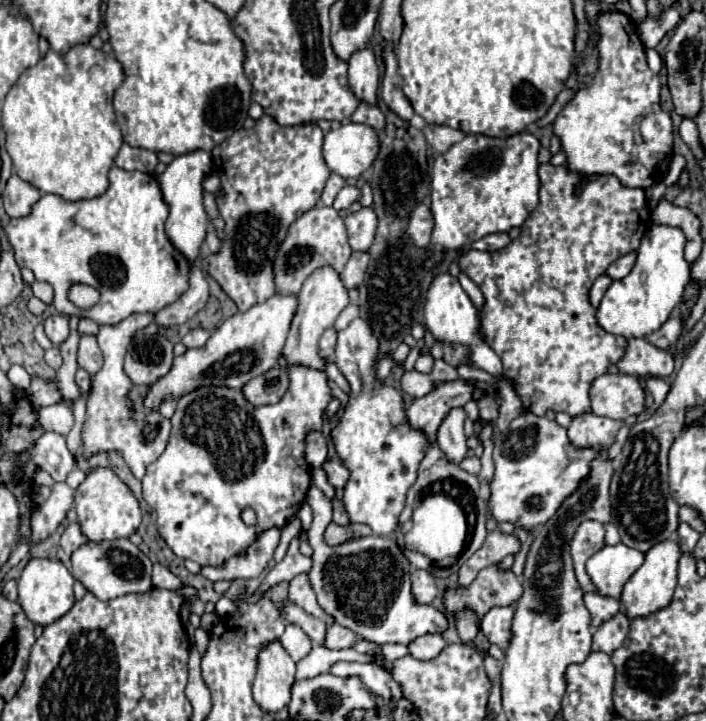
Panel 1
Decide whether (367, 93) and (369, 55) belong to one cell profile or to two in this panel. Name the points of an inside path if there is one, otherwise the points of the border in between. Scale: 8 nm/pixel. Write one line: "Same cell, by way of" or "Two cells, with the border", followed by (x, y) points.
Same cell, by way of (373, 74)

